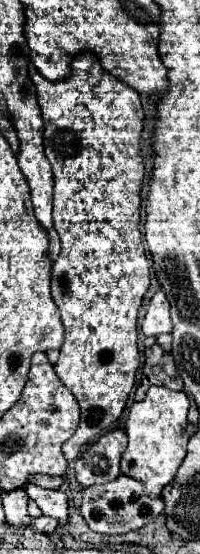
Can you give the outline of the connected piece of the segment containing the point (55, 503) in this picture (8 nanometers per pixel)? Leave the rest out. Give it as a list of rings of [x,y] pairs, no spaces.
[[[28,485],[26,493],[30,499],[36,501],[36,505],[42,509],[44,515],[56,517],[60,523],[66,523],[68,499],[62,491],[50,491],[50,489],[42,489],[38,485]]]

